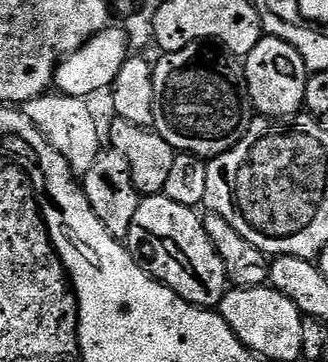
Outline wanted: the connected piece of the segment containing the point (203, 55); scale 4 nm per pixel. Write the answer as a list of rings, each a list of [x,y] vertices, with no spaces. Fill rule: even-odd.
[[[202,41],[192,43],[178,51],[170,51],[153,63],[155,105],[153,106],[152,130],[157,131],[173,147],[174,152],[212,157],[232,147],[243,134],[246,126],[247,92],[245,69],[242,60],[221,46],[220,43]]]

